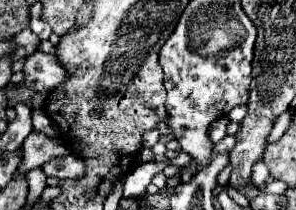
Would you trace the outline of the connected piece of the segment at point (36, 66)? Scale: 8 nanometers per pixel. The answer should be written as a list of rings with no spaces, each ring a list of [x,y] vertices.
[[[33,53],[27,57],[29,61],[25,63],[25,81],[23,85],[39,91],[39,93],[49,93],[53,91],[57,85],[61,85],[63,81],[69,79],[67,69],[57,61],[57,57],[47,55],[47,53]]]

